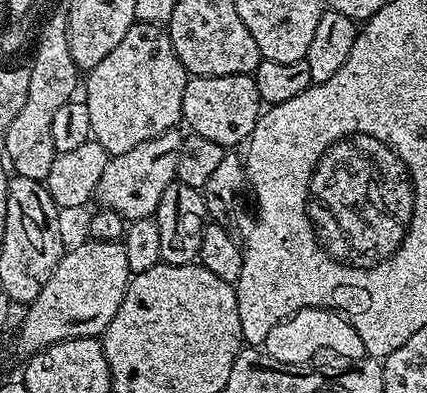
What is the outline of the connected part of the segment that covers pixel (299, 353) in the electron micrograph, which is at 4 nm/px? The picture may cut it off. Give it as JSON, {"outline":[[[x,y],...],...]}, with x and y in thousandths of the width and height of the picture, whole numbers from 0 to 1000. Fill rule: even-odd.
{"outline":[[[707,786],[684,807],[637,835],[614,878],[616,893],[632,911],[670,931],[719,929],[749,891],[780,896],[782,903],[831,921],[852,911],[859,898],[843,850],[834,845],[810,809],[789,791],[763,786]]]}

